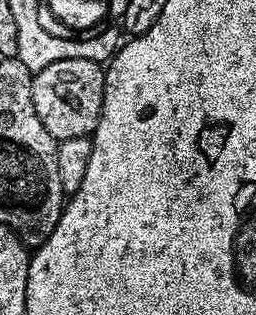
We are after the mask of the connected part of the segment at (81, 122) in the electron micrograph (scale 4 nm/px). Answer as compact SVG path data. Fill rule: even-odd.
M80 58L53 60L53 64L34 71L31 79L33 108L37 108L41 124L45 124L45 128L49 128L51 135L59 142L94 135L103 107L106 79L100 63Z

